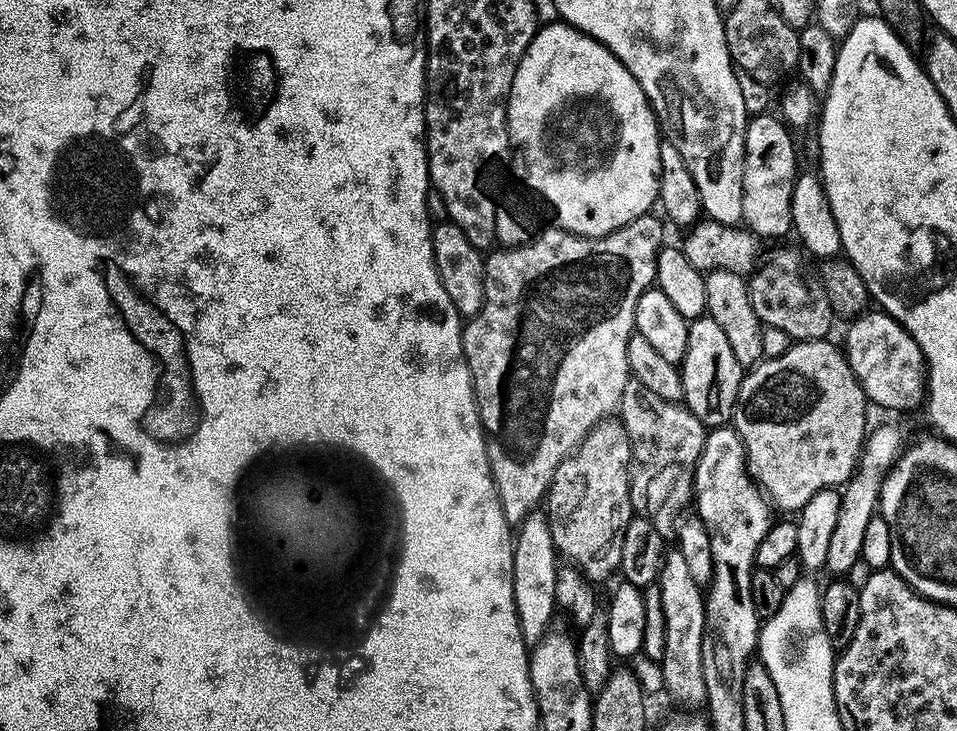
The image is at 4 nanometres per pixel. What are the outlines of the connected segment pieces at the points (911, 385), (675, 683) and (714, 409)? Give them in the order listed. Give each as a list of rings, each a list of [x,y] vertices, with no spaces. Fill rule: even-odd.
[[[883,310],[872,311],[865,311],[849,323],[852,325],[844,336],[842,351],[850,362],[850,370],[854,370],[854,378],[858,378],[865,397],[875,407],[877,404],[892,412],[904,412],[925,399],[924,355],[918,342],[914,342],[912,335],[893,316]]]
[[[678,548],[663,555],[659,577],[663,620],[666,624],[666,644],[660,665],[664,690],[676,701],[688,706],[705,703],[705,679],[702,678],[701,638],[705,628],[704,592],[702,586],[691,577],[686,558]]]
[[[710,315],[699,316],[688,326],[686,354],[678,365],[684,391],[683,403],[701,420],[705,429],[723,428],[732,419],[740,383],[746,368],[739,364],[722,327]]]

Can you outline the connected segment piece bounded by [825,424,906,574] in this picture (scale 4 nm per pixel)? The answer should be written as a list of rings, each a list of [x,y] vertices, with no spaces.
[[[884,424],[881,428],[874,428],[867,433],[856,471],[840,492],[838,526],[834,526],[834,534],[830,534],[830,546],[826,549],[825,565],[832,574],[848,574],[844,572],[850,571],[855,564],[858,564],[862,537],[866,534],[866,525],[870,523],[870,518],[877,511],[882,482],[886,478],[888,469],[896,463],[896,459],[906,447],[904,432],[898,425]]]

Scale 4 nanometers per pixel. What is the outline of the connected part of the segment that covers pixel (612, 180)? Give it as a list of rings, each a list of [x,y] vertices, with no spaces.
[[[563,22],[545,23],[543,27],[537,31],[535,38],[530,42],[530,46],[526,50],[526,54],[520,59],[520,65],[514,74],[512,89],[508,95],[508,133],[512,139],[512,147],[514,149],[515,159],[517,161],[520,159],[520,168],[522,171],[524,171],[524,184],[529,188],[530,191],[535,192],[535,195],[539,197],[541,201],[544,201],[548,196],[548,192],[546,192],[546,184],[542,184],[542,182],[558,182],[558,184],[560,184],[560,182],[566,182],[566,186],[568,186],[568,192],[570,192],[570,186],[572,186],[572,192],[574,192],[574,186],[576,186],[576,190],[578,190],[578,192],[580,192],[580,186],[582,186],[582,190],[584,190],[584,196],[586,196],[586,186],[596,186],[596,188],[594,188],[594,196],[596,196],[596,192],[598,192],[598,186],[602,186],[602,192],[606,190],[606,186],[610,186],[610,192],[618,192],[618,190],[622,190],[622,188],[624,188],[624,194],[628,194],[628,190],[630,190],[630,192],[634,190],[634,194],[636,194],[636,188],[638,188],[638,190],[642,188],[642,194],[644,194],[644,198],[642,198],[642,200],[646,200],[646,204],[655,205],[657,203],[658,197],[660,195],[660,141],[662,139],[662,129],[657,121],[656,113],[652,111],[652,104],[646,98],[646,94],[642,90],[642,86],[638,86],[638,82],[634,78],[634,74],[630,74],[630,70],[626,70],[626,66],[622,66],[622,62],[618,59],[618,57],[616,57],[616,55],[612,53],[607,46],[598,43],[593,36],[588,35],[586,32],[581,32],[579,28],[573,25],[565,24]]]

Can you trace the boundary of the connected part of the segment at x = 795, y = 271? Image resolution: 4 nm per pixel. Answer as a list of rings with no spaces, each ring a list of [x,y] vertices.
[[[784,246],[765,257],[748,280],[752,306],[765,327],[778,328],[799,341],[825,339],[836,315],[824,281],[799,252]]]

